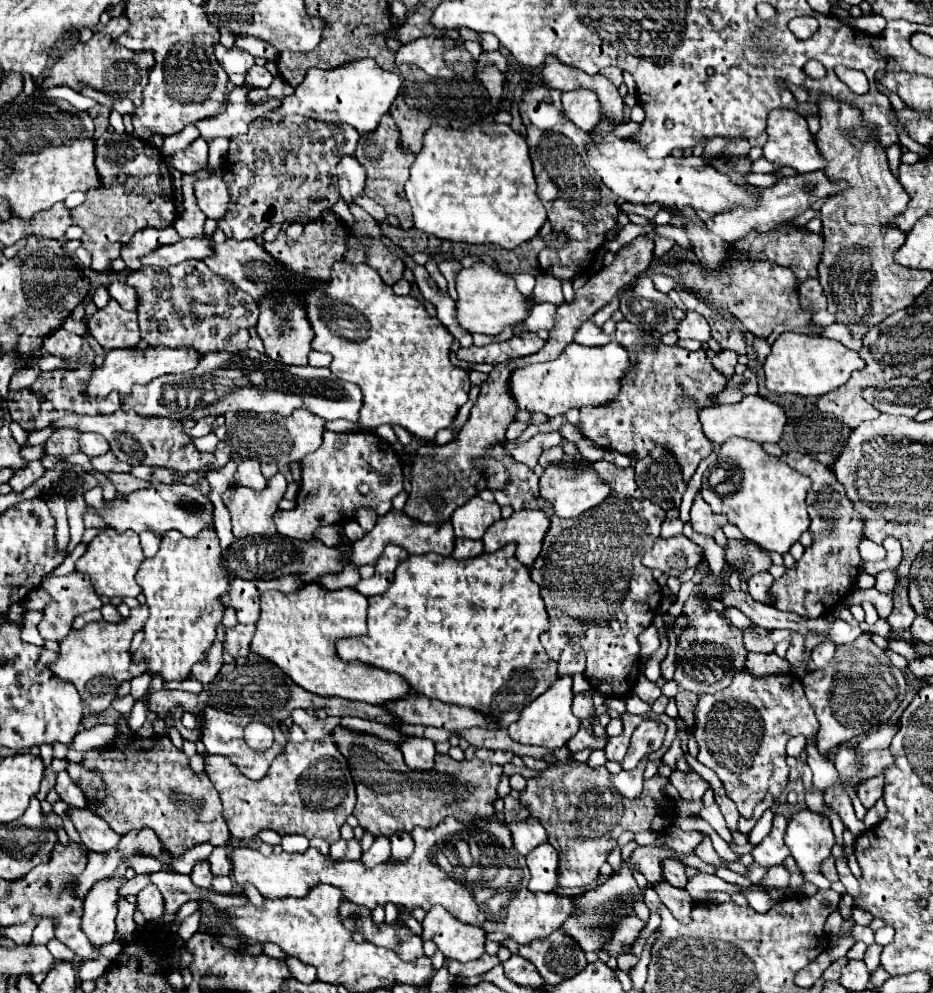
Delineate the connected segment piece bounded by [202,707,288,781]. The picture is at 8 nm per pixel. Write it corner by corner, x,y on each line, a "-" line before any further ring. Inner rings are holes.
206,707
204,709
204,721
202,721
202,733
204,733
204,741
206,741
204,745
208,747
210,755
224,755
224,757
228,757
240,769
242,775
246,775
252,781
258,781
258,779
262,779
266,775
266,771
268,771
270,763
274,761
274,757
284,751
284,745
286,745
288,739
286,739
286,735
282,731
276,731
276,743
272,745
272,751
268,751
268,757
260,755
260,753
248,749
244,739
242,739
244,737
244,727
250,721
254,721
254,719
236,719
234,715
224,715
222,711
216,711
214,707
-
214,737
216,737
216,743
214,743

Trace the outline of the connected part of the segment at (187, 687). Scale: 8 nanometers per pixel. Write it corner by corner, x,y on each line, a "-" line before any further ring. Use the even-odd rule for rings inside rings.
187,678
183,681
171,681
164,683
164,689
168,690
182,690
193,693
200,693
203,690
203,685
194,678

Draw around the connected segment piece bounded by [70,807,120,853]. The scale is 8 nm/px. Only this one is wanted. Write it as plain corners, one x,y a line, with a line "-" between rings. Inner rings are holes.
70,807
70,819
72,819
76,831
80,833
84,845
90,851
108,853
120,843
120,835
116,835
108,827
108,823
104,819
100,819
98,815
94,815
88,809
74,809
74,807

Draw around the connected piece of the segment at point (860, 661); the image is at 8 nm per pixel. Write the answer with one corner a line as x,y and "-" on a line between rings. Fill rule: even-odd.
862,633
854,643
836,645
834,659
828,667
806,673
802,685
820,723
816,741
822,753
830,753
846,739
868,733
872,727
878,727
882,719
890,721
906,695
904,675
892,665
884,649
878,649
872,643
870,633
-
852,659
856,659
856,663
852,663

